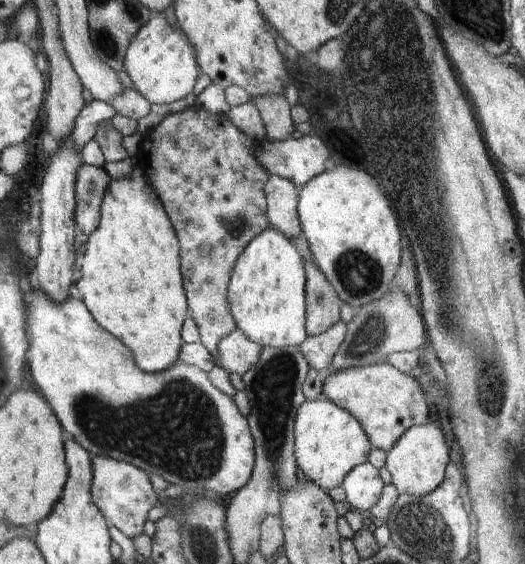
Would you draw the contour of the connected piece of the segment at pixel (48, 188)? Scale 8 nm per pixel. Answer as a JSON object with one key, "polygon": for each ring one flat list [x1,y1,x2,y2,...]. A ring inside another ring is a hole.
{"polygon":[[70,136,59,149,51,155,50,164,41,184,41,233,39,234,40,252,36,257,36,267,33,274,34,286,44,291,49,299,63,303,70,295,68,289,74,284,74,228,76,228,75,182,76,173,82,164,82,156,73,148]]}

